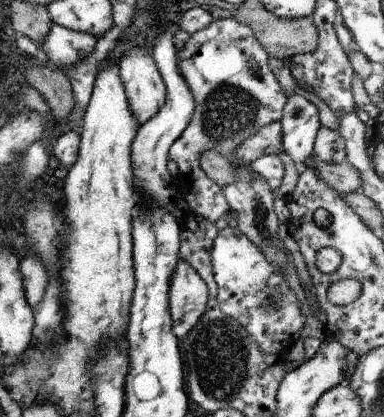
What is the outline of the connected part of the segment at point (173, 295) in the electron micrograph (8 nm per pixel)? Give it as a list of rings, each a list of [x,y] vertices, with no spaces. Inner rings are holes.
[[[184,258],[178,260],[169,291],[169,312],[174,320],[174,333],[184,340],[202,319],[208,303],[204,278]]]

